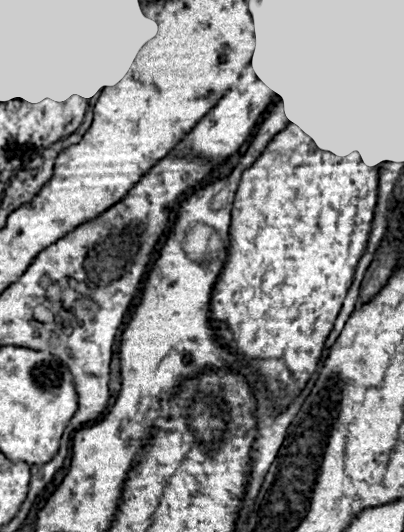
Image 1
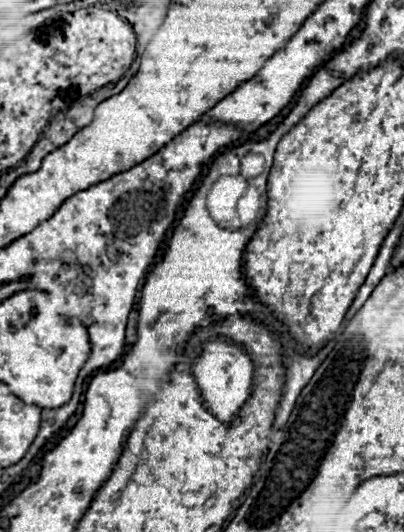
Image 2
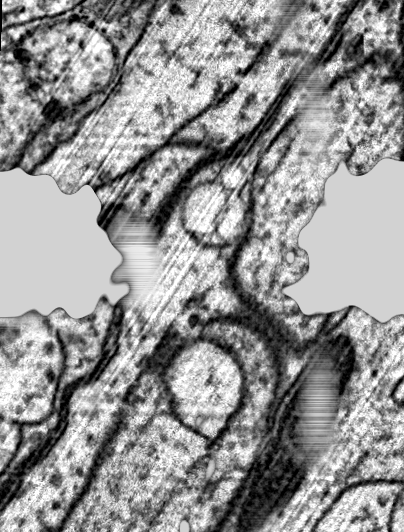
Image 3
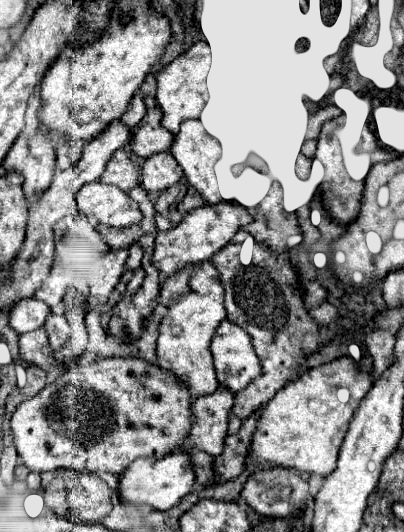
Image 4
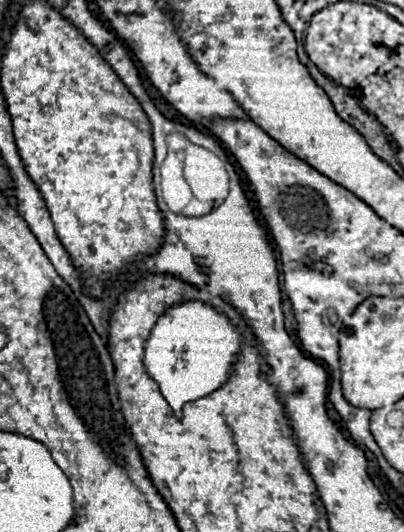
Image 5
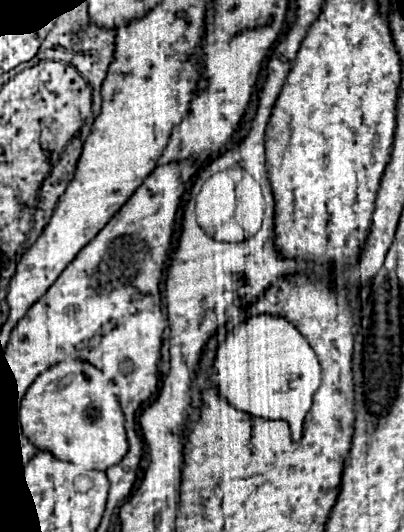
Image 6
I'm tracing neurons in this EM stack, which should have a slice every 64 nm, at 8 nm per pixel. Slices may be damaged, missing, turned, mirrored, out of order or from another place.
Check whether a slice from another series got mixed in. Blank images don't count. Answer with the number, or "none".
4

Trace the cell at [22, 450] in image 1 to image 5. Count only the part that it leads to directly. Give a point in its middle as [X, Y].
[388, 346]

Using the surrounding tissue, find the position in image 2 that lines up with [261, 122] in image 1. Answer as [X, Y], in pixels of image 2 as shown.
[304, 87]

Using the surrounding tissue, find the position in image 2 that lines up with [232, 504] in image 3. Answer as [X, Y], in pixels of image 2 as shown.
[249, 492]

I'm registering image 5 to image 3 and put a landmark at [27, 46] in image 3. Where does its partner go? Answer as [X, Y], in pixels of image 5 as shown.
[394, 32]

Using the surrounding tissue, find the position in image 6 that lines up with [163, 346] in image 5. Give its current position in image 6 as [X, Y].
[295, 360]

